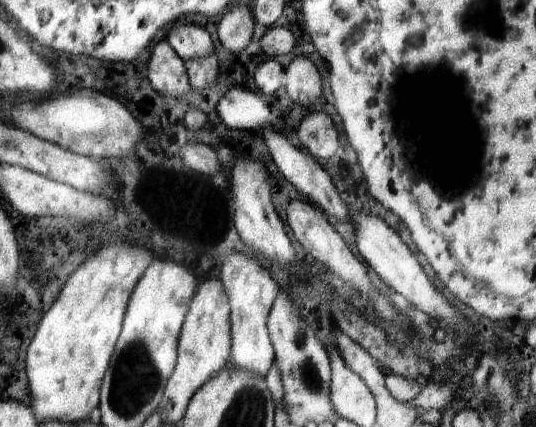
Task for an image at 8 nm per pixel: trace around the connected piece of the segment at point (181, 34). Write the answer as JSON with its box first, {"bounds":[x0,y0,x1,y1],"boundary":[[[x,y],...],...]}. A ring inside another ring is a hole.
{"bounds":[168,23,212,61],"boundary":[[[182,23],[174,27],[168,41],[185,61],[207,56],[212,51],[212,39],[204,27],[194,23]]]}

